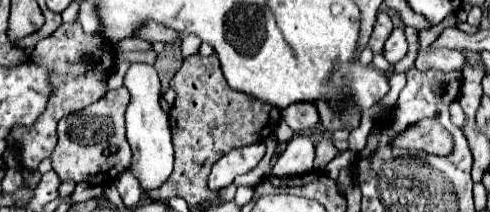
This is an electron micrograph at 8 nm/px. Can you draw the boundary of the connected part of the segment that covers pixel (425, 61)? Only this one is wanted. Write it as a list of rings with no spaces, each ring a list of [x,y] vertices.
[[[428,49],[420,51],[416,59],[418,71],[438,69],[438,71],[462,71],[466,67],[466,57],[454,49]]]

